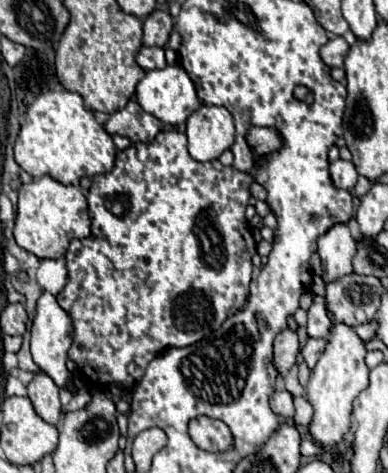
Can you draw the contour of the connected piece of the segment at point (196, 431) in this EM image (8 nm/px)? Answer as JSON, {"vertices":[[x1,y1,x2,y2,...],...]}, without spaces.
{"vertices":[[199,415,189,421,189,437,199,449,211,453,223,453,233,447,233,435,229,427,223,421,207,415]]}

